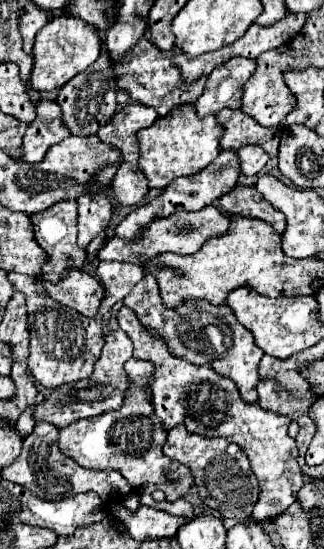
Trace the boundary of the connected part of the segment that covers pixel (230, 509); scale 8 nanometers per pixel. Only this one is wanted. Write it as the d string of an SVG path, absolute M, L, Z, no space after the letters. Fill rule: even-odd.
M178 424L168 432L164 452L166 456L192 468L202 502L220 512L220 516L232 520L246 520L252 516L252 508L258 500L260 488L250 470L248 456L240 446L228 442L226 438L206 438L192 434L182 424Z

